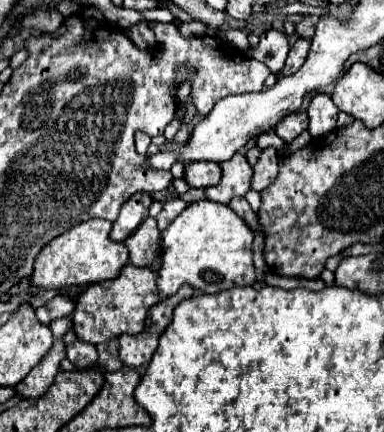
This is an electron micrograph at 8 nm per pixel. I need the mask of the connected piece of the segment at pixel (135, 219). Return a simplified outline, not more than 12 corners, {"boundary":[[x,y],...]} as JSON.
{"boundary":[[135,193],[123,205],[109,237],[125,241],[147,219],[153,197]]}

